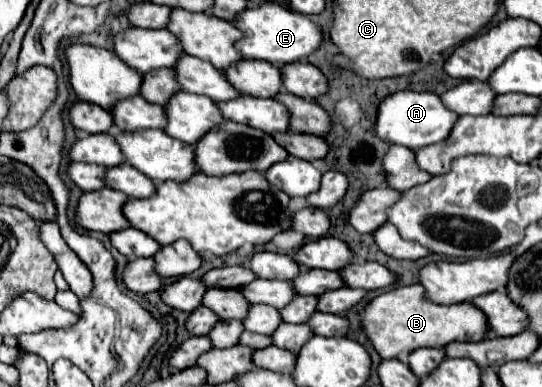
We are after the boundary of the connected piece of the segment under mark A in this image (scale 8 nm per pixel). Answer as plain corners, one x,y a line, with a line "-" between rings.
403,90
403,92
395,92
395,94
387,96
381,102
377,122
375,122
375,132
383,140
407,146
411,150
419,150
423,146
445,140
451,134
457,120
459,120
459,114
445,108
445,104
441,102
441,98
437,94

